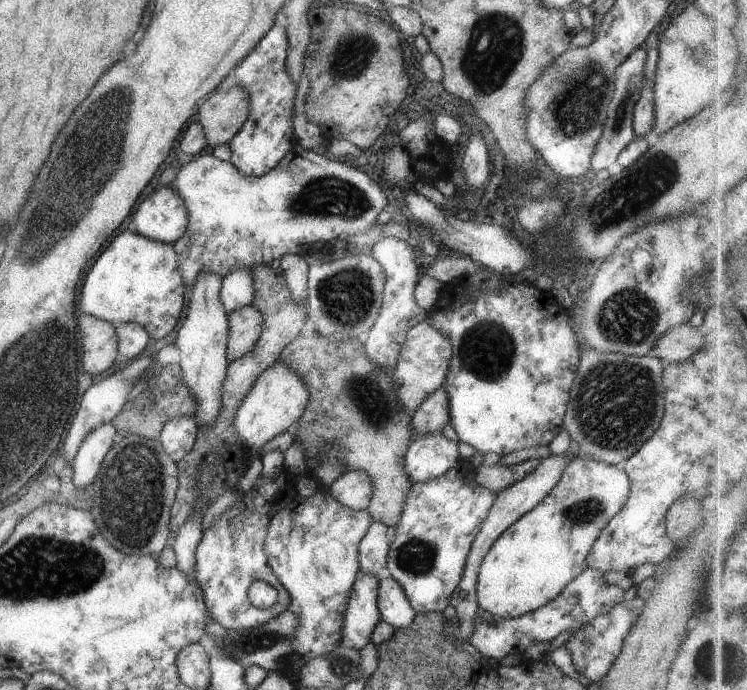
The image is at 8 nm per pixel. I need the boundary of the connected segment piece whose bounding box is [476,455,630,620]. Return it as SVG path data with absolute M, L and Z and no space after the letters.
M576 456L564 469L558 484L530 512L514 521L495 541L482 560L477 576L480 612L489 618L511 619L535 611L554 600L562 589L585 571L587 556L604 527L616 516L630 492L630 477L619 465L609 465L588 456Z

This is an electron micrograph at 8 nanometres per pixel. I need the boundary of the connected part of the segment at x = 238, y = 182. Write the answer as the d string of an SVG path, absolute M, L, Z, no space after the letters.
M297 141L292 147L292 150L270 172L267 172L261 177L244 176L230 161L221 161L217 157L214 157L213 154L202 154L196 160L186 158L180 160L180 163L181 169L177 174L176 180L170 186L183 198L184 204L189 212L189 223L184 236L172 245L177 252L179 269L186 286L193 284L200 271L215 272L224 278L236 269L253 267L259 264L270 264L273 260L279 261L284 254L300 254L300 256L303 256L308 251L324 253L337 240L346 240L348 236L354 236L354 234L362 233L365 235L377 223L378 215L383 210L388 209L384 190L368 175L352 166L347 166L344 162L338 161L338 159L329 158L328 155L319 155L314 151L304 150Z

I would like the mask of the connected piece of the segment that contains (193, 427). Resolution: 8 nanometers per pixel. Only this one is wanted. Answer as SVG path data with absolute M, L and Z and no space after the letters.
M183 416L170 419L161 430L160 444L174 460L178 462L195 443L199 424L194 416Z

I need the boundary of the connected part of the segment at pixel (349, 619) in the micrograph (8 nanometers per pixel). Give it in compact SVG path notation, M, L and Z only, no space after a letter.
M358 573L344 613L343 642L341 646L359 651L372 642L376 625L382 620L377 607L380 580L375 576Z

